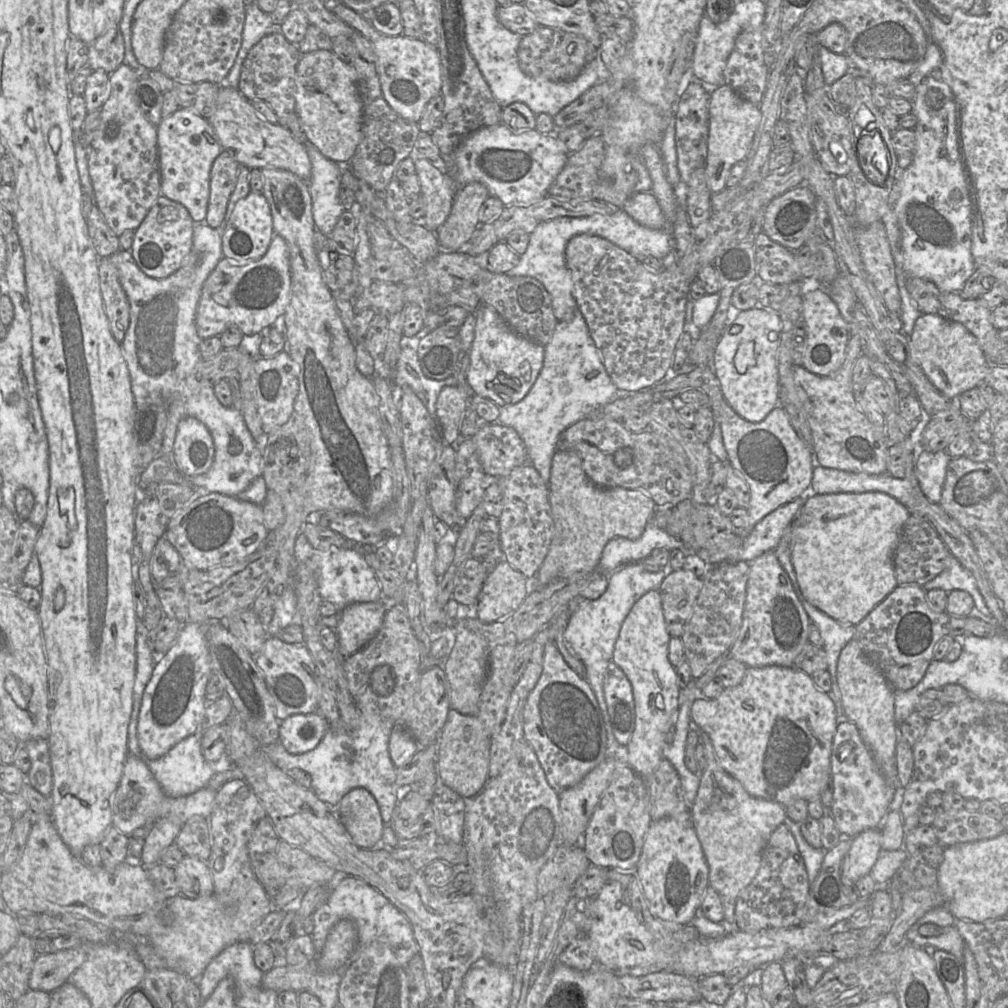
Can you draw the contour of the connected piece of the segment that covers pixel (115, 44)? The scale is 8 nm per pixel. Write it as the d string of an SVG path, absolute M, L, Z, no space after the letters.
M119 26L108 30L88 44L88 65L93 71L113 73L123 64L125 44Z

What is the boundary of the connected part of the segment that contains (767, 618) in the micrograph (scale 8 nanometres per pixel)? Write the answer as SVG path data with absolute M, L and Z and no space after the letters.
M775 551L765 552L752 560L749 566L742 625L728 651L728 657L751 668L773 665L795 667L797 657L809 642L808 629L811 620Z

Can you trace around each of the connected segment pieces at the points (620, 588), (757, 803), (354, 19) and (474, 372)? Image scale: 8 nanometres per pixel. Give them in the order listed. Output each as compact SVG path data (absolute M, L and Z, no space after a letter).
M640 562L629 563L608 576L608 586L605 592L596 600L578 599L576 609L570 615L564 631L564 640L586 667L585 679L590 684L600 707L607 734L607 758L623 759L622 747L616 740L610 723L604 696L603 681L607 666L612 661L615 642L621 625L635 602L650 590L659 590L668 568L658 572L649 572Z
M701 732L699 743L705 749L706 767L700 772L699 789L691 804L691 820L709 867L709 885L721 898L724 921L733 924L739 893L757 875L762 852L771 834L785 823L786 807L778 802L751 796L738 780L723 769L705 732Z
M342 2L328 3L327 7L330 8L341 20L370 41L376 54L376 67L384 99L400 116L409 121L418 123L428 102L435 95L441 93L441 62L438 49L421 39L409 38L404 34L398 36L382 34L373 27L369 20L347 7Z
M482 305L475 312L475 336L470 349L466 379L471 394L506 407L521 401L535 383L544 363L545 346L534 343L513 331L497 311Z

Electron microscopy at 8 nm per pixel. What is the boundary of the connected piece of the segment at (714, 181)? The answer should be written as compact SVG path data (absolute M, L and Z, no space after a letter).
M726 84L711 88L708 112L709 131L705 175L710 192L717 193L726 188L726 179L732 166L743 161L747 156L761 121L761 112L759 106L742 98Z

